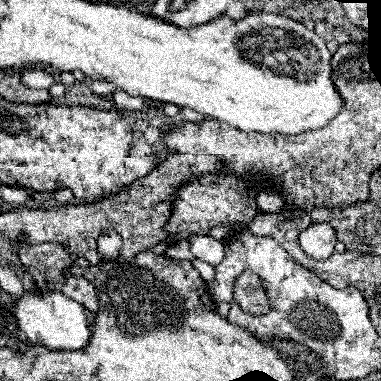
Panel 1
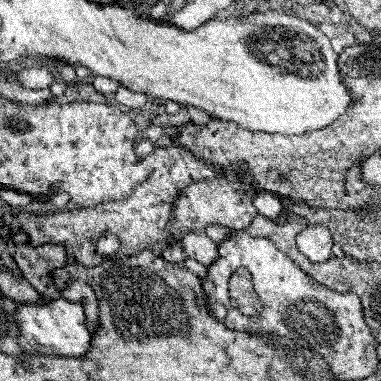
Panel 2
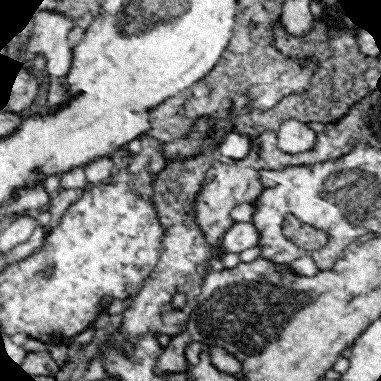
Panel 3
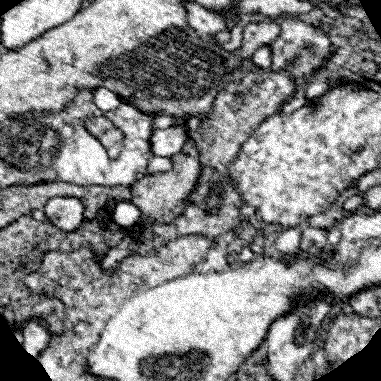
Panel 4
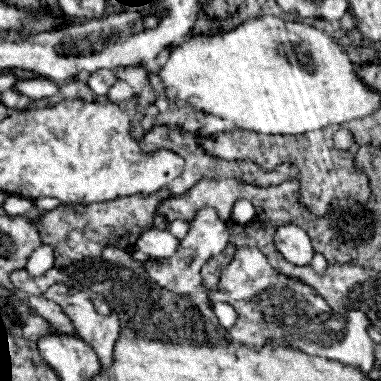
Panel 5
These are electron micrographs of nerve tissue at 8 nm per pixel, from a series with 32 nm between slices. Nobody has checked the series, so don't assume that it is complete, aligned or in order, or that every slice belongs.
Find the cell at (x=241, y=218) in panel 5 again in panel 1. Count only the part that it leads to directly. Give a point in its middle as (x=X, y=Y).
(x=270, y=202)

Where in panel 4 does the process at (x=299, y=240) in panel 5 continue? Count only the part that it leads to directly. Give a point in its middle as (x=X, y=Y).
(x=66, y=213)

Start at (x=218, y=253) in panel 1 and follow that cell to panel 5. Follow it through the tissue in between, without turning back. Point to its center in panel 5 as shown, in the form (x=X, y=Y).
(x=157, y=243)

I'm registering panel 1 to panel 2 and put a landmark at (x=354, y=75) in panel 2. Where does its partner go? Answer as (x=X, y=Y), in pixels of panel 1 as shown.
(x=351, y=77)

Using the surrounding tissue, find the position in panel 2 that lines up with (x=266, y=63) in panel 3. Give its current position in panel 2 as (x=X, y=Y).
(x=329, y=172)

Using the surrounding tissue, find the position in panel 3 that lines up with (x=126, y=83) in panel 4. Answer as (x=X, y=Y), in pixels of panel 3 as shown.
(x=289, y=286)

